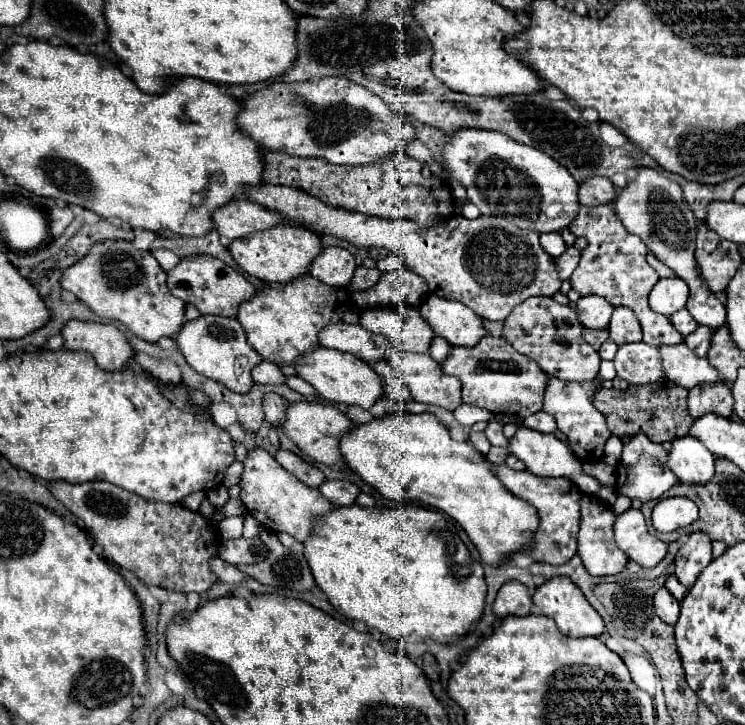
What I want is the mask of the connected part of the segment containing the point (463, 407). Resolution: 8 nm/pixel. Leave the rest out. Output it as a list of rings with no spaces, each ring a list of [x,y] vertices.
[[[460,404],[456,410],[454,410],[454,416],[460,424],[464,426],[472,426],[474,422],[488,422],[492,418],[492,414],[486,409],[476,408],[476,406],[468,406],[468,404]]]

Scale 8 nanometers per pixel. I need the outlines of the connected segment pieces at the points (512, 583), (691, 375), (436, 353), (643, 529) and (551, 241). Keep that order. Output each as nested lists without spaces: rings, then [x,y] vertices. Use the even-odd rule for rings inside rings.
[[[508,580],[500,590],[492,604],[492,610],[496,616],[526,616],[532,612],[532,600],[528,594],[528,588],[516,580]]]
[[[684,342],[680,346],[660,346],[660,358],[664,366],[664,378],[678,386],[694,388],[698,384],[726,382],[706,358],[692,354]]]
[[[436,336],[436,338],[432,338],[432,346],[430,346],[428,354],[430,354],[436,362],[442,362],[442,360],[446,358],[446,354],[448,354],[448,348],[450,348],[450,344],[448,344],[444,338]]]
[[[634,508],[616,516],[614,538],[620,550],[642,568],[656,566],[664,558],[668,548],[668,544],[660,542],[654,534],[648,532],[642,512]]]
[[[540,234],[540,246],[544,246],[544,252],[548,252],[554,258],[566,250],[566,244],[560,234]]]

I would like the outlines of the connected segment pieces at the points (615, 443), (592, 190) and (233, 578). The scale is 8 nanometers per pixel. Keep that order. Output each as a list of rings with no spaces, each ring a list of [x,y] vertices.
[[[610,436],[606,442],[606,452],[604,452],[604,462],[610,466],[616,466],[622,454],[622,440],[616,436]]]
[[[592,176],[592,178],[588,178],[588,182],[580,184],[578,198],[580,198],[580,204],[598,206],[604,202],[612,202],[616,198],[616,188],[608,178]]]
[[[212,558],[210,570],[216,574],[216,578],[218,578],[220,582],[226,582],[226,584],[240,584],[240,582],[244,580],[244,574],[242,574],[238,568],[226,564],[226,562],[220,560],[220,558]]]

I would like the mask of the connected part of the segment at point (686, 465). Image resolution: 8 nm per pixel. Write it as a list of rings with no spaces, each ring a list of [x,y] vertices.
[[[682,436],[672,440],[668,466],[680,482],[704,484],[714,474],[714,454],[696,438]]]

